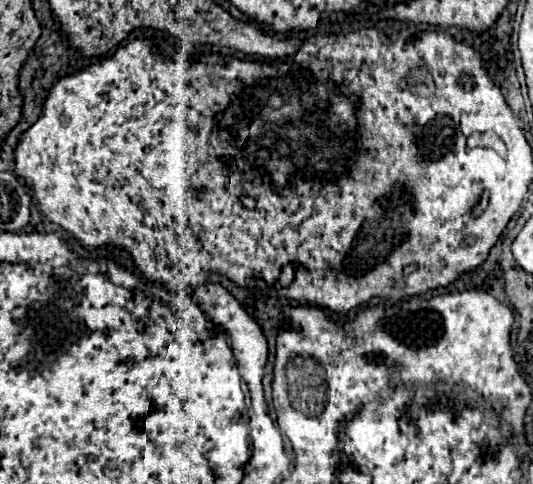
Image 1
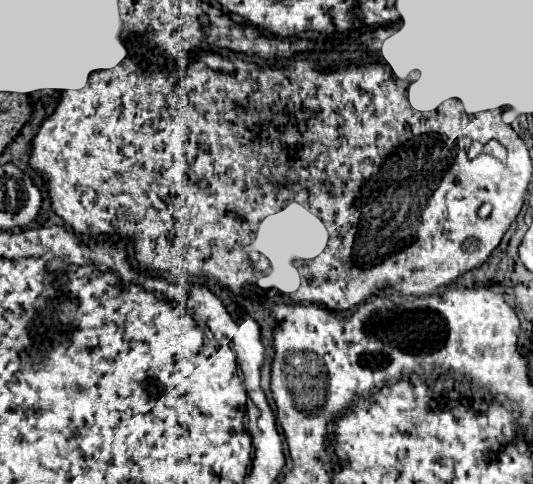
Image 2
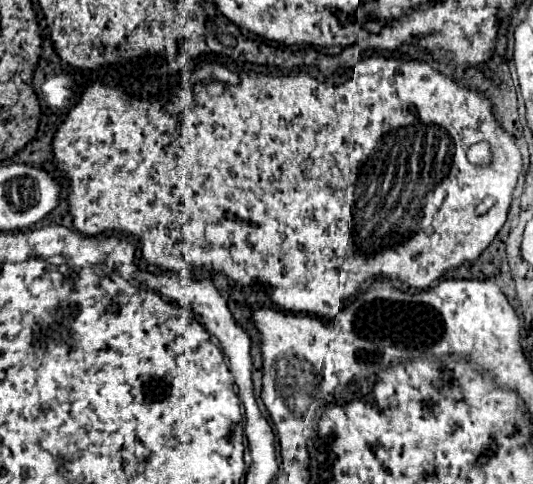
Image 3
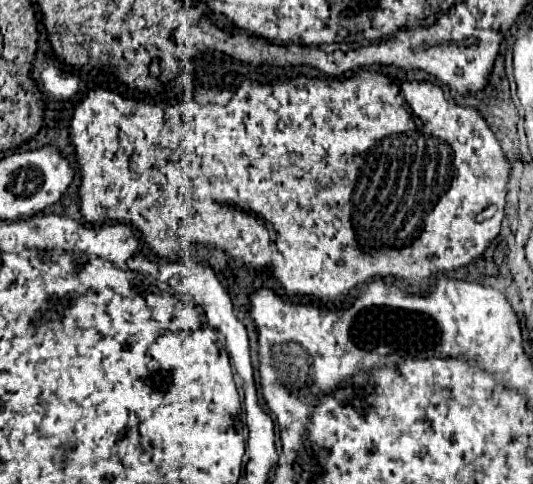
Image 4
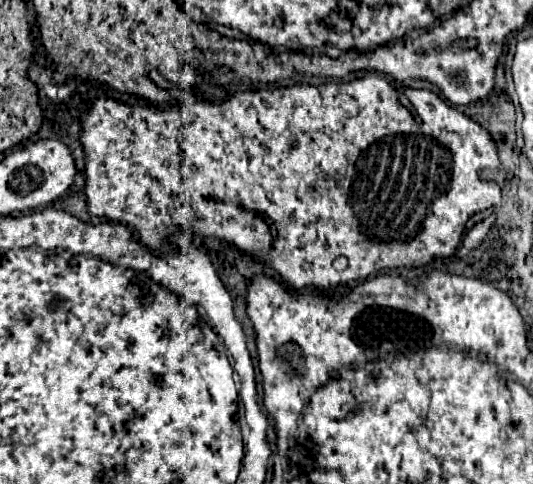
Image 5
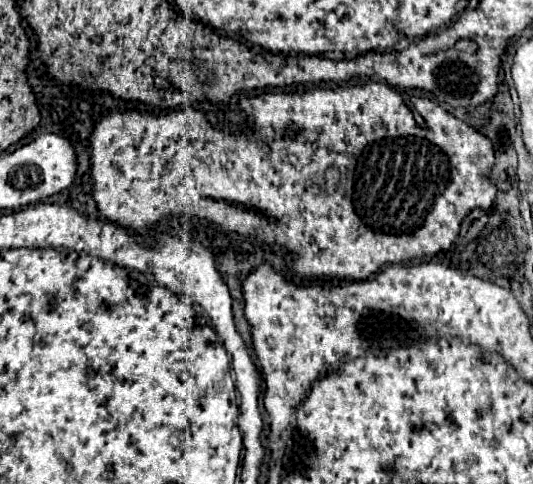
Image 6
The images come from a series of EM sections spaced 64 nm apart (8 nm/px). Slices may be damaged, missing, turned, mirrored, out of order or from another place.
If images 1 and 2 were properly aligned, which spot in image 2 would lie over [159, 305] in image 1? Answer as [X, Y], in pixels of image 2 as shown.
[157, 301]

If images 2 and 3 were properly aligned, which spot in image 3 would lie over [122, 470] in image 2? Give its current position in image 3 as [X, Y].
[116, 483]

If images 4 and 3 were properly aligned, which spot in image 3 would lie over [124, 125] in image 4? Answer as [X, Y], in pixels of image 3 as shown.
[123, 133]

